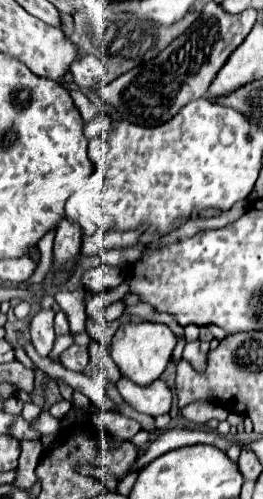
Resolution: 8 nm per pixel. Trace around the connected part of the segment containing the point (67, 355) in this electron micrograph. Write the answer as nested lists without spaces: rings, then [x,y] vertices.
[[[72,344],[66,352],[60,354],[60,362],[74,370],[74,372],[82,372],[88,364],[88,350],[84,346],[78,346],[78,344]]]

